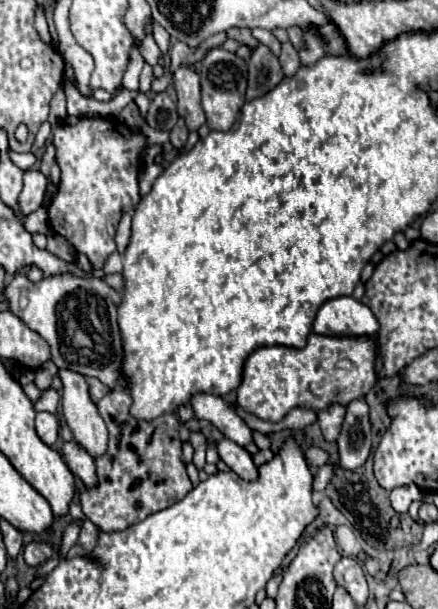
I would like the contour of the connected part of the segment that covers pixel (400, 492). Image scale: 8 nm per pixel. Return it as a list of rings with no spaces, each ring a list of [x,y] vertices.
[[[410,484],[410,486],[400,486],[400,488],[394,488],[392,492],[390,492],[390,502],[392,502],[392,508],[396,510],[396,512],[408,512],[408,508],[410,508],[410,504],[414,502],[414,500],[420,500],[422,498],[422,492],[420,492],[420,488],[418,486],[414,486],[414,484]]]

